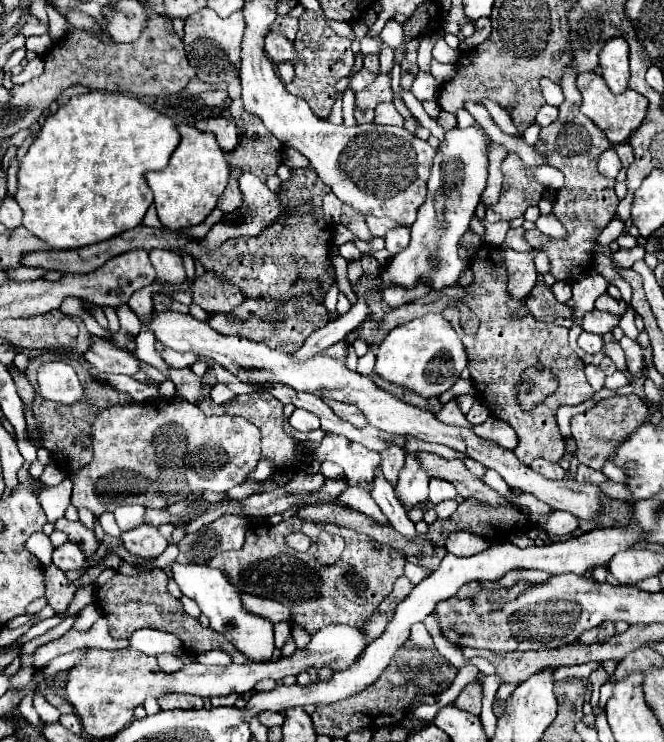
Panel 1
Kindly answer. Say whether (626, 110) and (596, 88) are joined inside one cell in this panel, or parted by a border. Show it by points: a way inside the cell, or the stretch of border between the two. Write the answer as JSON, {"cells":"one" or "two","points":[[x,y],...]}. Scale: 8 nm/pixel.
{"cells":"one","points":[[611,105]]}

